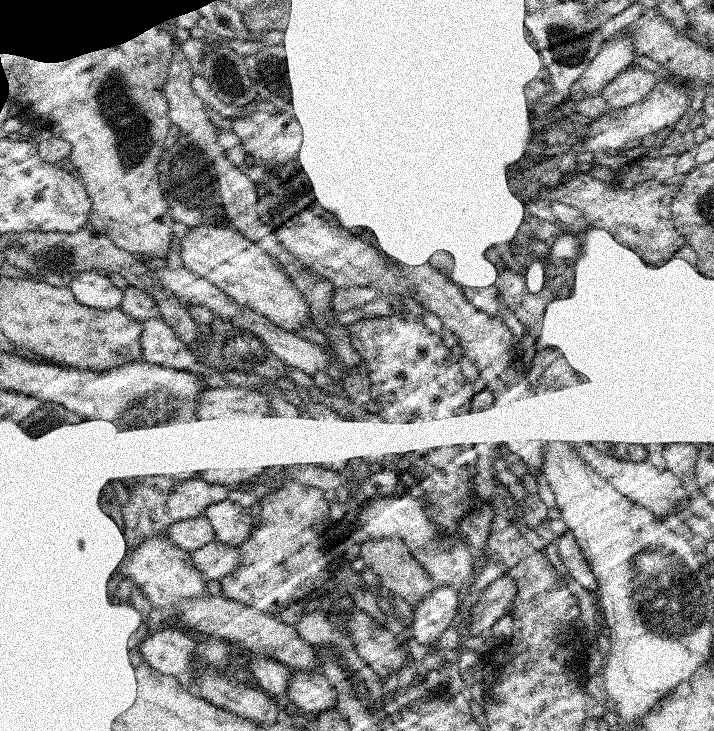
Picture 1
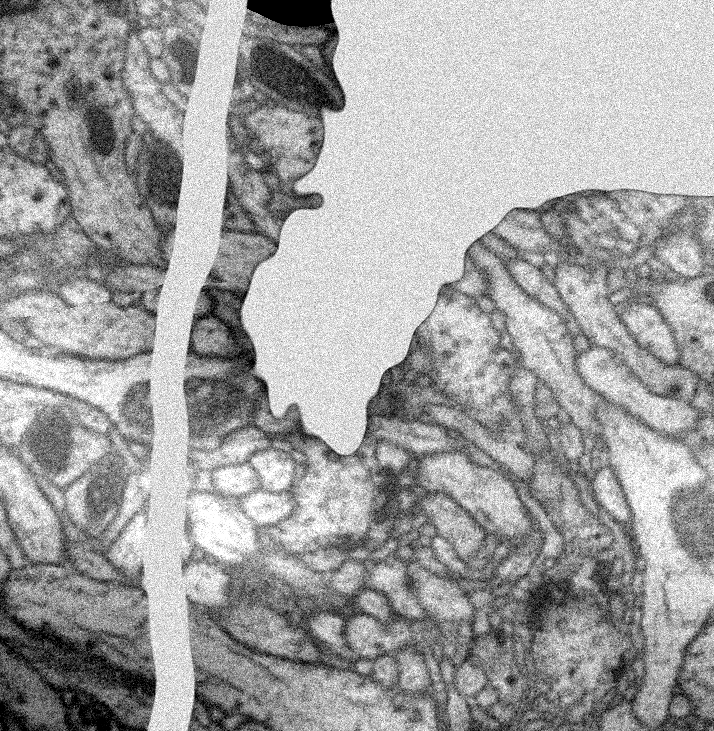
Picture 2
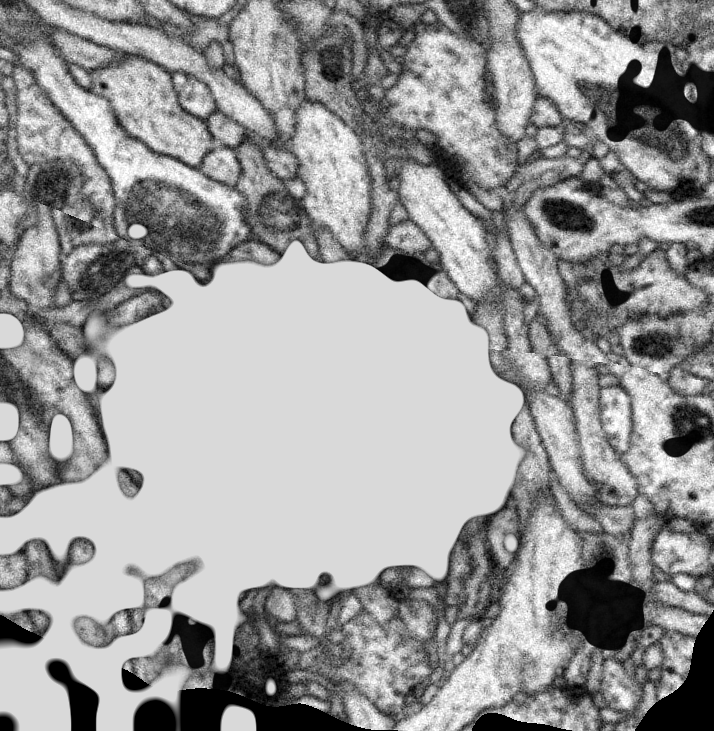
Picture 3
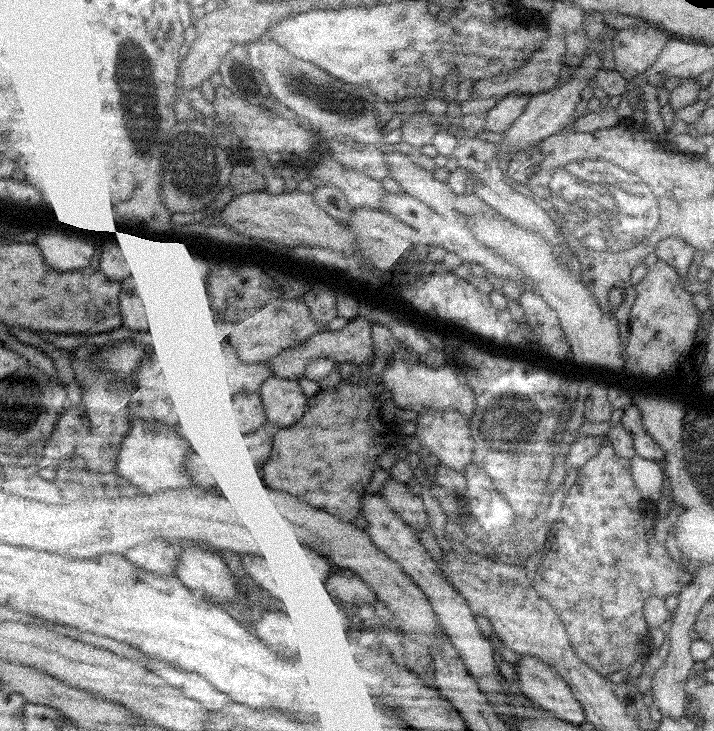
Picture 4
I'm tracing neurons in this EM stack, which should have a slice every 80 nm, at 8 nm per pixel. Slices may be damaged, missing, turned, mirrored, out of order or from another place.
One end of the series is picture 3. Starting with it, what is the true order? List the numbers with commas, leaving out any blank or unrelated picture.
3, 2, 1, 4

